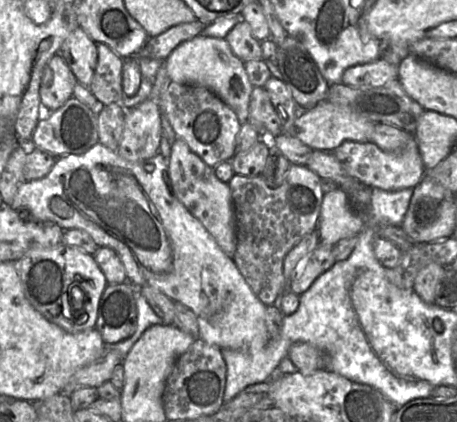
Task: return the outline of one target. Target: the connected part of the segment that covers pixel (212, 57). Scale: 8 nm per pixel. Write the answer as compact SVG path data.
M199 34L181 43L163 62L170 81L212 90L236 113L242 124L248 121L253 85L247 75L245 62L235 56L225 38Z

